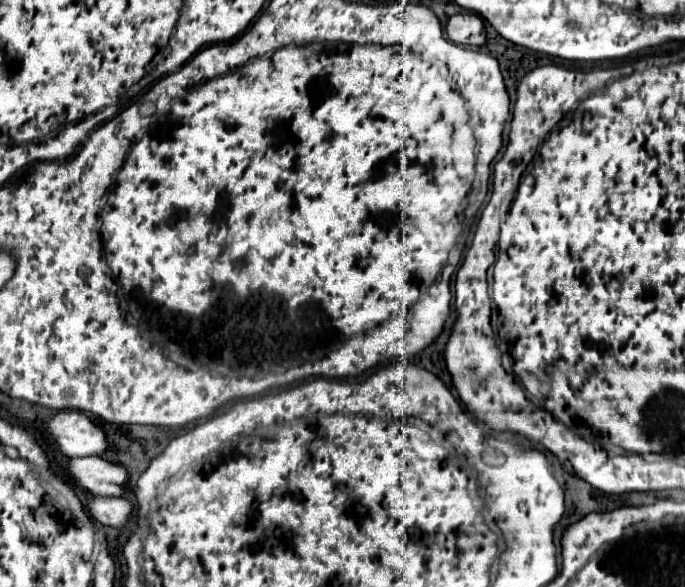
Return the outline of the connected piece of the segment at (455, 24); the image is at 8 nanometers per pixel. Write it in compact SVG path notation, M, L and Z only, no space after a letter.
M456 13L448 19L446 33L454 43L462 45L484 45L486 43L486 33L484 33L484 23L478 15L474 13Z

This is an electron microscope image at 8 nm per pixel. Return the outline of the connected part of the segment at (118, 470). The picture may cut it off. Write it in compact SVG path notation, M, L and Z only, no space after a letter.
M72 457L66 463L68 473L76 479L76 483L90 491L92 495L106 497L122 497L126 485L126 469L116 463L106 463L104 459L90 457Z

